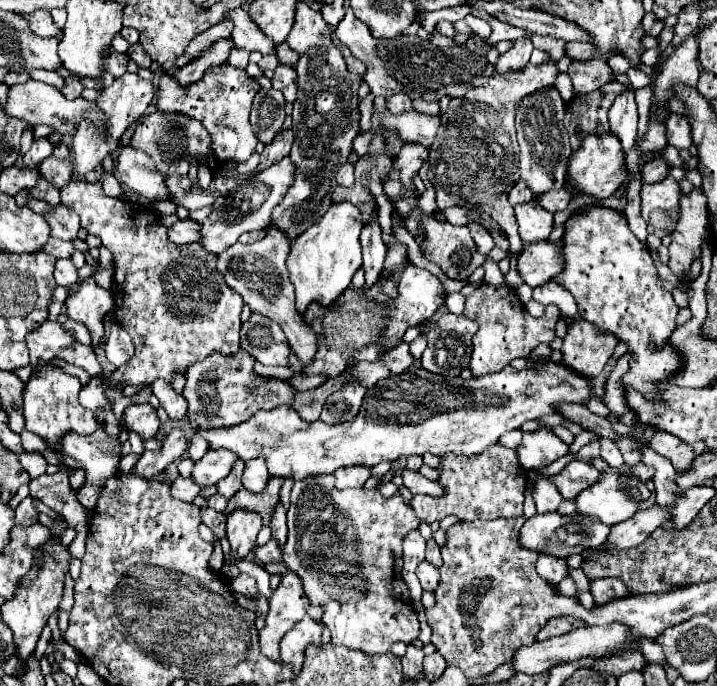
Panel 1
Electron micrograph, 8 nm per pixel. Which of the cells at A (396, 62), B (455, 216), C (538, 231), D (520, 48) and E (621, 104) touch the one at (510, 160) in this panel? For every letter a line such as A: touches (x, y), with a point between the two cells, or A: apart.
A: touches (473, 87)
B: touches (457, 205)
C: touches (516, 228)
D: touches (512, 73)
E: apart

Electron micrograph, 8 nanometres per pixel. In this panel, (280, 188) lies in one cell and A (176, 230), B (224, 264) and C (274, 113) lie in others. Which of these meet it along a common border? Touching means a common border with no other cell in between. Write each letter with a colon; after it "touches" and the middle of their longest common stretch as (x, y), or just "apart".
A: touches (199, 232)
B: touches (227, 247)
C: apart

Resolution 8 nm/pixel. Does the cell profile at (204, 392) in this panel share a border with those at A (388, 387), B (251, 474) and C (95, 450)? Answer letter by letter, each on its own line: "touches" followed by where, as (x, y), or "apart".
A: touches (244, 420)
B: apart
C: apart

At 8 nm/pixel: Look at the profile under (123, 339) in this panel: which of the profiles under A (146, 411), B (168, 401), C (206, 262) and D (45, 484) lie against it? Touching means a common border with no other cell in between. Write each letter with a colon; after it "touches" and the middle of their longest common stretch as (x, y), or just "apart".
A: apart
B: apart
C: touches (130, 341)
D: apart

